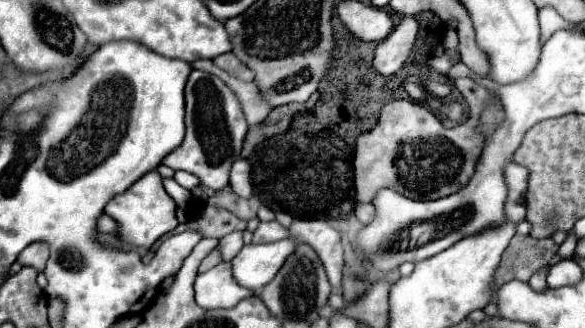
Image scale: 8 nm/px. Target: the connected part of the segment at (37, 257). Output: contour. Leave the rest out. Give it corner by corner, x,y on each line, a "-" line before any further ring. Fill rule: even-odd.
31,243
25,251
19,253
17,263
21,263
23,267
33,267
33,269
37,269
41,273
45,269
47,255
49,255
49,251
47,251
45,243

